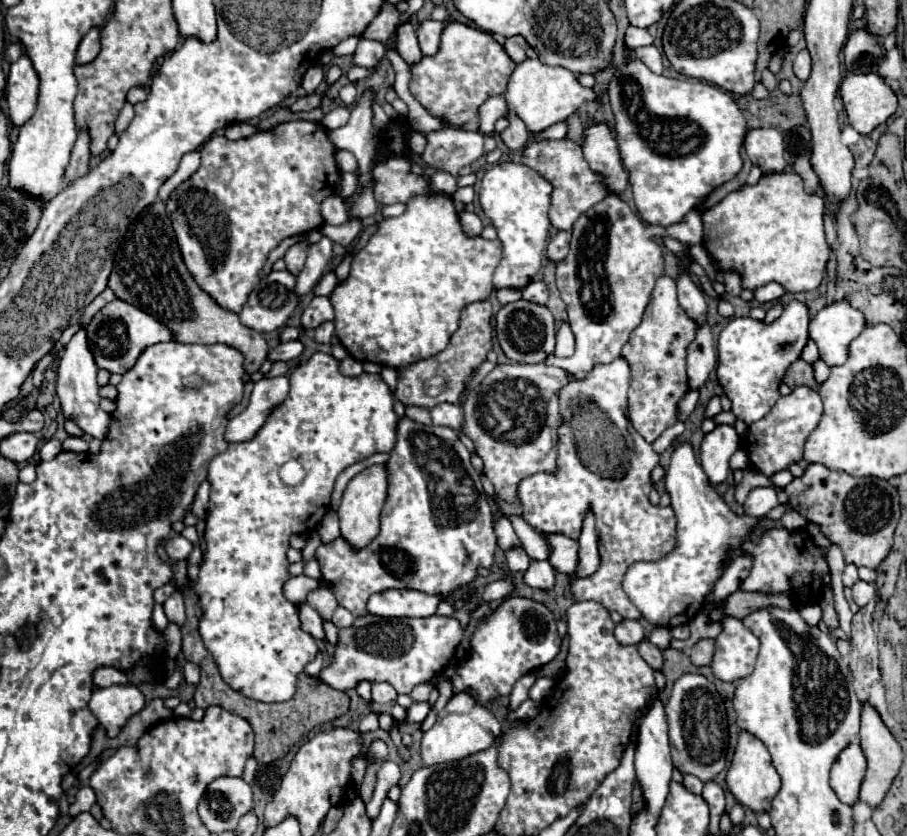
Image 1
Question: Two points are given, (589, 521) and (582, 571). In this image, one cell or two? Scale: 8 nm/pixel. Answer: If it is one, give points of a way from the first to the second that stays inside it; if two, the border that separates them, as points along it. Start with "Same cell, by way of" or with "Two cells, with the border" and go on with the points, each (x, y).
Same cell, by way of (590, 547)

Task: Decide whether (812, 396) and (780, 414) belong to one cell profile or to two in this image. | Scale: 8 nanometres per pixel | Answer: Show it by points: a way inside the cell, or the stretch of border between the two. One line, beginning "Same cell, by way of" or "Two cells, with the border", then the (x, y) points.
Same cell, by way of (799, 403)

